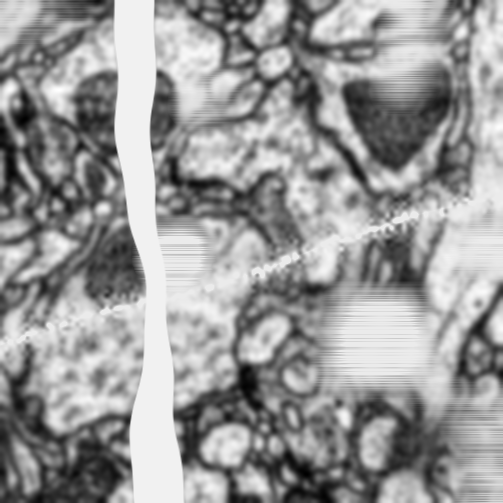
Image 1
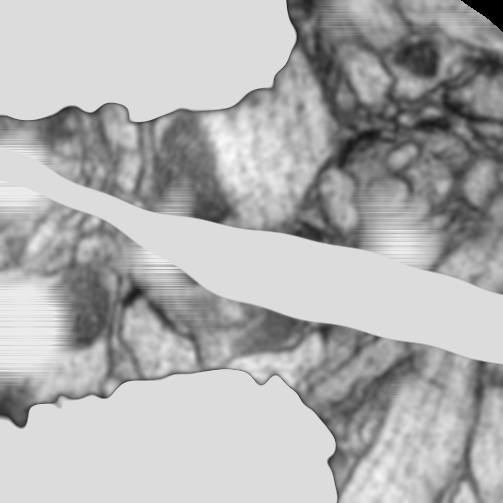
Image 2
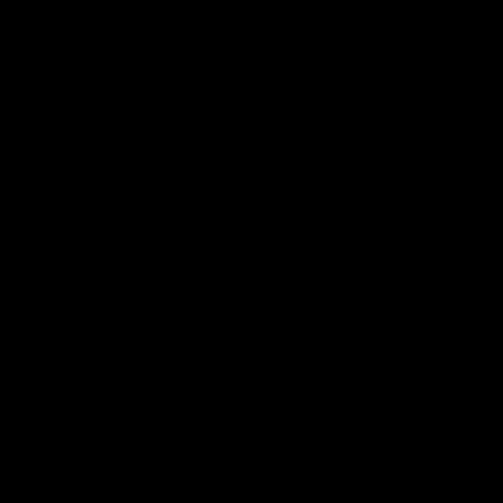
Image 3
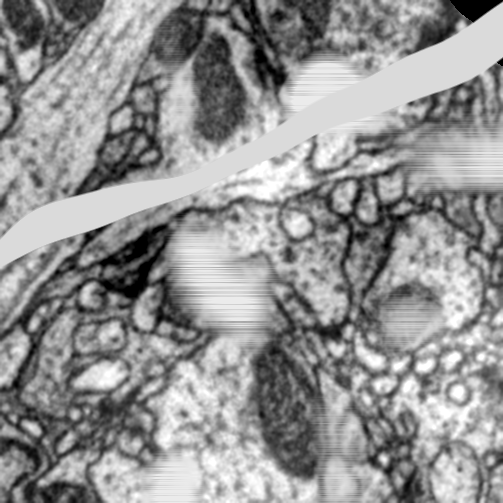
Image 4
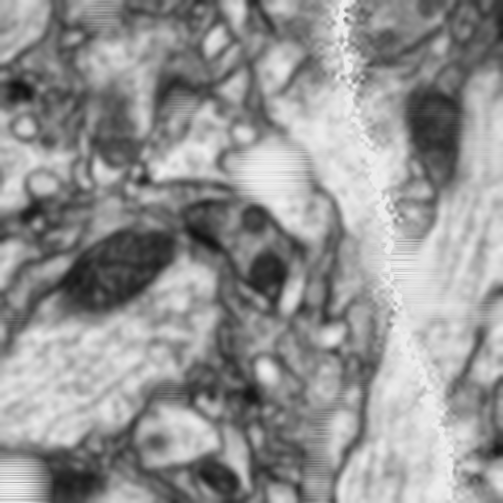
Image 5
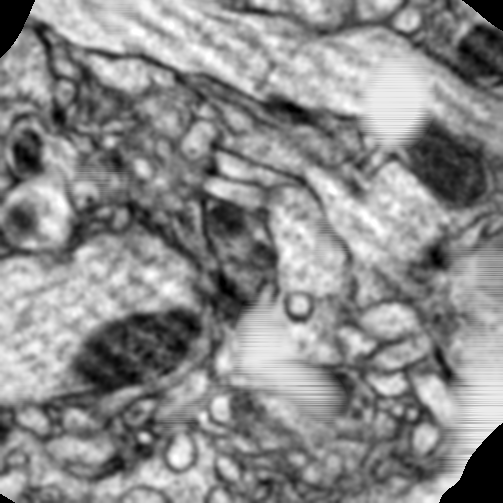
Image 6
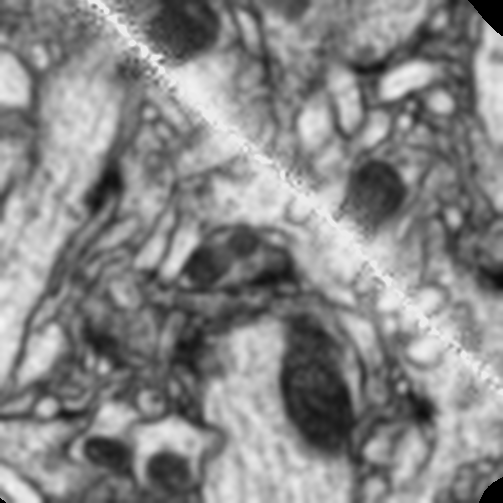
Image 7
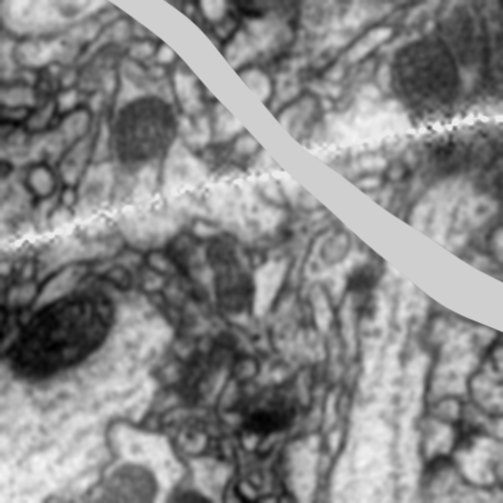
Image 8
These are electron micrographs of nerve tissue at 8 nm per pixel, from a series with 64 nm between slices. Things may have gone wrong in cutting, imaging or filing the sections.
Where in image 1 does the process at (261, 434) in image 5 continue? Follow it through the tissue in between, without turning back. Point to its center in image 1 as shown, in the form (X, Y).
(290, 475)

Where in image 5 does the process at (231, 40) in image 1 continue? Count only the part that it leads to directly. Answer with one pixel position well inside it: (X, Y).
(182, 27)

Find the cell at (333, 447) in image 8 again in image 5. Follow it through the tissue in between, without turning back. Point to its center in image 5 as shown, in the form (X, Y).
(352, 395)

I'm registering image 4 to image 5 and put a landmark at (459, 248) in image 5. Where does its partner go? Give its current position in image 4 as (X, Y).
(75, 116)

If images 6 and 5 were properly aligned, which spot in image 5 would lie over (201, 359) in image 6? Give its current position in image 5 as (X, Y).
(135, 217)

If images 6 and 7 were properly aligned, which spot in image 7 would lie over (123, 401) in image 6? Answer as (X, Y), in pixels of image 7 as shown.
(363, 401)

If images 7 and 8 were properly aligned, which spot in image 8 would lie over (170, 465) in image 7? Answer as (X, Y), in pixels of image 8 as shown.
(136, 479)

